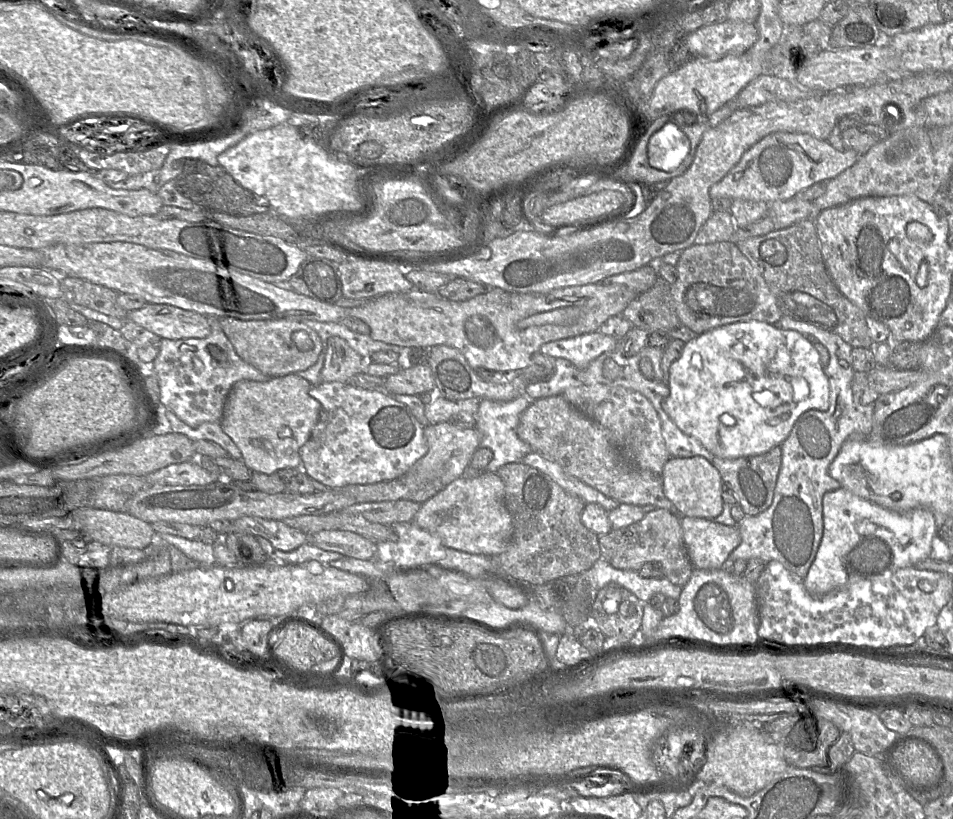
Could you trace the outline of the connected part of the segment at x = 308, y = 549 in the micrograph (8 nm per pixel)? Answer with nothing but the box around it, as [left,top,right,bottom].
[257,536,350,565]

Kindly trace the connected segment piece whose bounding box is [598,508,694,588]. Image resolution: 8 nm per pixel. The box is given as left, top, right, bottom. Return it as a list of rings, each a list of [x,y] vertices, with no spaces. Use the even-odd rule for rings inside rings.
[[[662,508],[648,512],[644,517],[629,526],[611,529],[599,536],[601,557],[617,569],[637,571],[645,563],[659,563],[665,578],[673,584],[684,587],[693,573],[693,566],[688,556],[680,526],[680,517]]]

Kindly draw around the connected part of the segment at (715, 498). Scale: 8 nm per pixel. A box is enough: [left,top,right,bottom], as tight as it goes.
[662,456,723,520]

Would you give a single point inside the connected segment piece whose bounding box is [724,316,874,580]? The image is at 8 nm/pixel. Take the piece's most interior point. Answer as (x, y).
(790, 530)

